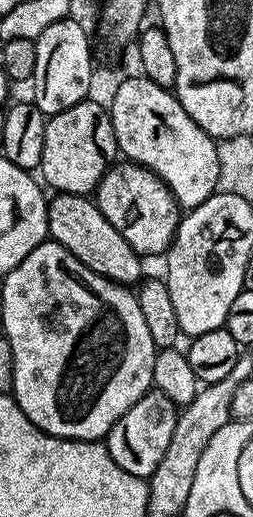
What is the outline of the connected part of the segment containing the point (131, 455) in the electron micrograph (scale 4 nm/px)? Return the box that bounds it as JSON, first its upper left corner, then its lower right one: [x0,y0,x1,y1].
[107,389,179,477]

